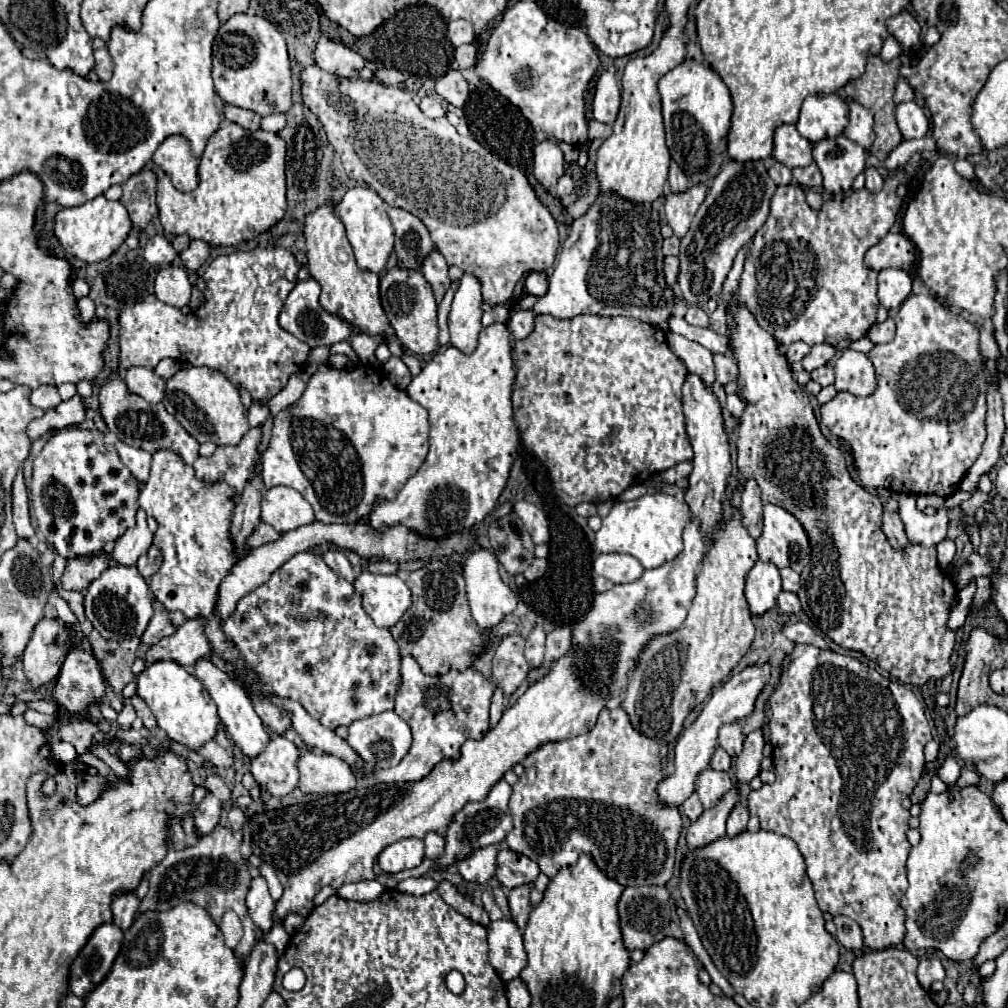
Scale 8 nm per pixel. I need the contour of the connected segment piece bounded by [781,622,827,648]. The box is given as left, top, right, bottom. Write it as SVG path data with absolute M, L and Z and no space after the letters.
M787 622L787 624L781 626L781 632L791 642L797 642L797 644L813 644L813 646L819 646L819 648L827 648L825 640L821 636L817 636L805 622Z

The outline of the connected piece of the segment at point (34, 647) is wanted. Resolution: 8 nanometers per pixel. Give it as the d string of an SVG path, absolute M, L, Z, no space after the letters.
M43 618L37 622L23 652L23 672L33 688L49 684L57 678L71 644L69 630L63 622L55 618Z

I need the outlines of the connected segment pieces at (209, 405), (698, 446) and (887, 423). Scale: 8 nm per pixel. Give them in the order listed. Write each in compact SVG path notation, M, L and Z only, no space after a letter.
M181 368L175 376L167 380L163 404L167 412L199 442L213 442L217 446L239 444L243 434L249 430L247 410L239 400L237 388L217 370L201 368Z
M687 374L687 380L683 384L683 414L689 442L695 450L693 472L689 474L689 488L685 494L685 502L689 504L691 514L701 520L701 530L705 532L705 536L711 538L721 518L721 500L727 484L725 480L731 474L731 456L717 396L707 386L703 386L701 378L695 374Z
M931 294L909 296L893 320L897 324L895 338L887 344L877 344L869 352L879 382L875 394L857 398L849 392L837 392L831 402L821 406L821 422L835 438L851 446L859 480L865 488L887 488L897 494L939 494L947 498L975 464L987 438L987 376L985 358L979 348L979 328L949 312Z

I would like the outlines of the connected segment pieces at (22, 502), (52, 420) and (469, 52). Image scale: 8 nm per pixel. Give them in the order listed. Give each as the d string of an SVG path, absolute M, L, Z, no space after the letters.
M19 468L15 482L13 482L13 524L17 528L19 538L35 540L35 528L29 520L29 498L27 498L27 486L23 480L23 470Z
M75 394L73 398L61 402L59 408L51 408L41 418L33 420L27 426L27 434L31 440L35 440L49 430L79 426L83 420L85 420L85 404L83 404L83 398L79 394Z
M473 44L459 46L459 48L455 50L455 60L457 60L457 64L459 64L459 70L471 68L471 66L475 64L475 54L477 54L477 50L475 50Z

